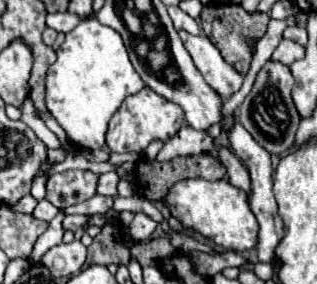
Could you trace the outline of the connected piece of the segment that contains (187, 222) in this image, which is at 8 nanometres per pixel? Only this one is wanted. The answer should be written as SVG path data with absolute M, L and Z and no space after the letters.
M187 178L173 184L165 196L169 214L183 226L193 228L215 246L225 250L245 252L257 244L257 220L249 208L247 194L225 180L209 182L203 178Z

